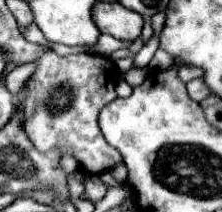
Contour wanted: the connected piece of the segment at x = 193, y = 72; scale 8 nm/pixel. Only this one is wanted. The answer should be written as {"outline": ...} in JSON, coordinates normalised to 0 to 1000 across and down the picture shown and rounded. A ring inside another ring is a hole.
{"outline":[[[824,302],[824,311],[806,321],[806,368],[815,368],[824,387],[851,387],[851,377],[869,377],[869,368],[905,368],[905,358],[914,358],[914,330],[887,321],[887,311]]]}

